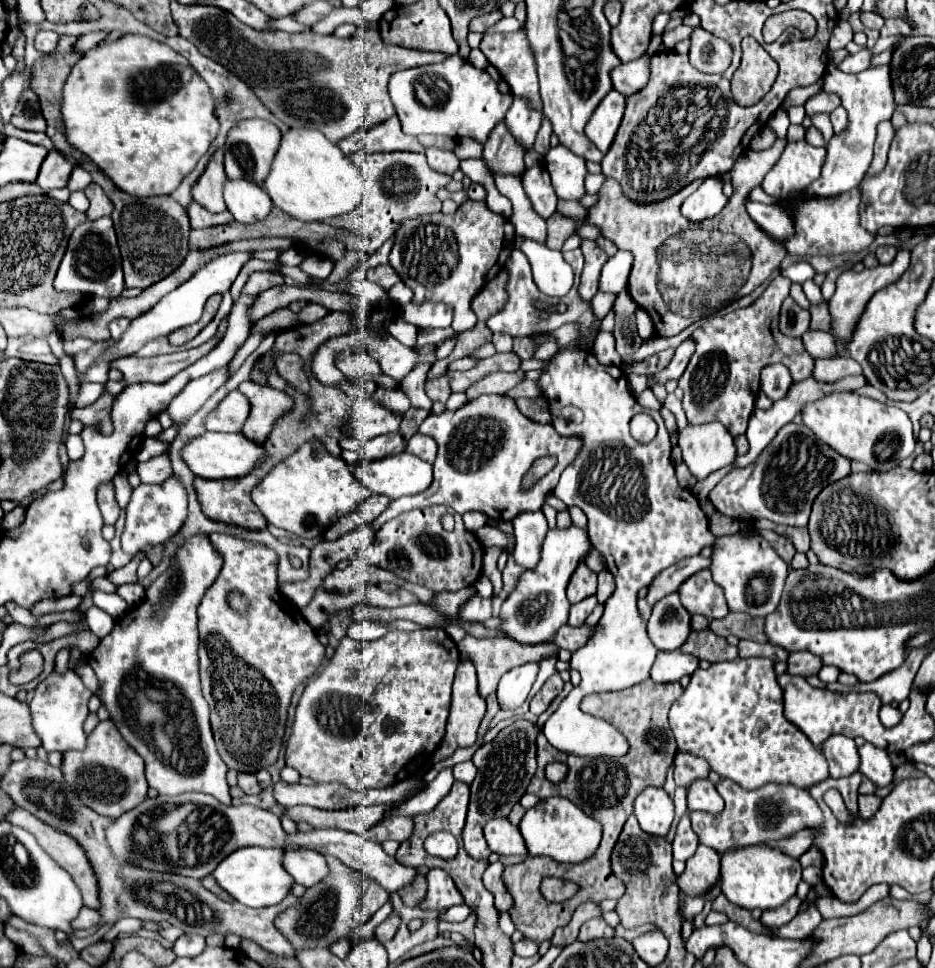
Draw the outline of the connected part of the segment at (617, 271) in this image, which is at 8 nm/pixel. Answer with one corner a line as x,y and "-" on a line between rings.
618,250
617,254
611,256
603,266
599,288
613,294
619,294
621,290
625,290
631,266
633,266
633,254
627,250

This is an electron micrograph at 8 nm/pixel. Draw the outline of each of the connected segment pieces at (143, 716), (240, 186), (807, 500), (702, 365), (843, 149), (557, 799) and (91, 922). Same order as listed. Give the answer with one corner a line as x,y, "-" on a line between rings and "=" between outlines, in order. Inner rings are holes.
195,534
191,536
183,546
177,548
175,556
171,558
171,566
147,588
145,592
145,600
141,604
135,606
135,610
127,612
123,618
119,618
113,626
113,630
99,642
99,646
95,648
95,652
91,652
91,656
87,656
87,662
89,666
93,668
93,672
97,674
97,680
99,680
99,698
101,702
107,706
109,714
111,714
111,720
115,722
117,730
121,732
121,736
127,740
129,746
135,748
135,752
145,760
145,776
147,776
147,782
151,788
155,788
159,794
169,794
169,796
175,796
175,794
183,794
183,792
205,792
205,794
211,794
215,796
219,802
223,804
231,804
231,796
229,796
229,784
225,780
227,776
227,764
221,760
219,752
217,752
217,746
215,746
215,740
213,740
213,734
211,734
211,726
209,726
209,706
207,702
203,700
203,694
201,694
201,682
199,682
199,658
197,658
197,646
199,646
199,632
195,632
197,628
197,606
199,602
203,600
207,588
211,588
211,584
217,580
219,572
223,568
223,556
219,556
219,552
213,548
211,540
207,534
-
155,724
165,724
165,726
171,726
167,730
155,730
153,726
-
159,732
165,732
169,736
169,746
161,746
157,744
157,734
=
225,180
223,198
233,218
243,224
263,220
273,206
267,192
249,180
=
789,422
783,426
761,456
747,468
731,470
709,494
713,506
737,520
753,522
767,518
775,524
805,528
817,494
827,486
851,474
851,462
823,444
807,426
=
775,276
767,290
747,308
733,310
725,316
711,314
703,318
699,328
691,334
695,340
695,352
685,374
679,378
679,386
685,390
683,410
689,424
721,422
735,438
745,434
749,416
755,410
759,394
759,372
767,364
781,362
791,370
793,382
801,382
813,372
813,356
803,348
801,340
791,340
779,332
777,312
783,300
789,296
791,280
=
829,64
825,72
825,90
835,92
841,98
843,108
847,110
847,128
833,136
827,144
827,158
823,164
823,172
819,180
815,180
807,194
811,196
833,196
839,192
847,192
859,186
859,180
863,180
865,172
869,170
869,164
873,160
873,144
877,134
877,124
881,120
889,120
897,108
893,98
893,86
891,86
891,66
873,66
859,74
845,74
833,64
=
551,796
541,800
537,806
529,808
519,824
519,830
525,838
527,850
531,856
547,856
563,864
579,864
589,860
599,848
603,826
601,822
587,816
579,806
561,796
=
83,906
83,908
81,908
81,912
79,912
79,916
73,920
73,928
75,928
75,930
91,928
91,926
97,926
99,922
101,922
99,912
97,912
97,910
93,910
93,908

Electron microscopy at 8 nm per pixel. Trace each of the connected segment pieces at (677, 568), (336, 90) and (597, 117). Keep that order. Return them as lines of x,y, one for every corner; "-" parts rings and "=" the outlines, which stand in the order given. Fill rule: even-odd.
691,556
687,560
681,560
679,564
663,570
653,582
651,582
651,588
649,588
649,594
647,594
647,602
653,606
655,602
659,602
661,598
673,594
679,590
679,586
691,578
693,574
697,574
699,570
705,570
711,566
711,558
703,558
703,556
=
173,2
171,12
179,28
179,34
191,40
199,48
201,54
223,64
235,76
239,76
281,122
285,122
289,128
319,130
335,144
339,144
345,136
357,130
371,128
395,114
395,106
387,92
387,82
395,70
435,64
435,62
443,62
449,58
443,52
425,52
425,50
415,50
415,48
385,44
379,36
379,30
369,28
369,26
359,28
357,34
351,38
337,38
335,34
327,34
327,36
315,34
311,28
297,32
297,34
255,30
239,22
229,12
223,12
221,8
215,8
215,6
199,6
199,4
183,6
183,4
=
611,90
595,108
593,116
589,118
589,124
585,126
585,132
589,132
589,140
601,150
607,152
611,146
611,140
615,138
615,132
619,128
619,120
623,118
623,94

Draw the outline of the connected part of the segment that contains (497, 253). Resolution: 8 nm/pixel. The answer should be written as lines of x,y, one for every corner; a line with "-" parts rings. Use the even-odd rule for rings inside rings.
467,200
453,214
433,212
403,220
393,234
389,264
415,292
413,300
439,300
455,308
453,330
465,332
477,324
471,300
505,266
515,244
515,228
501,214
491,212
485,201

